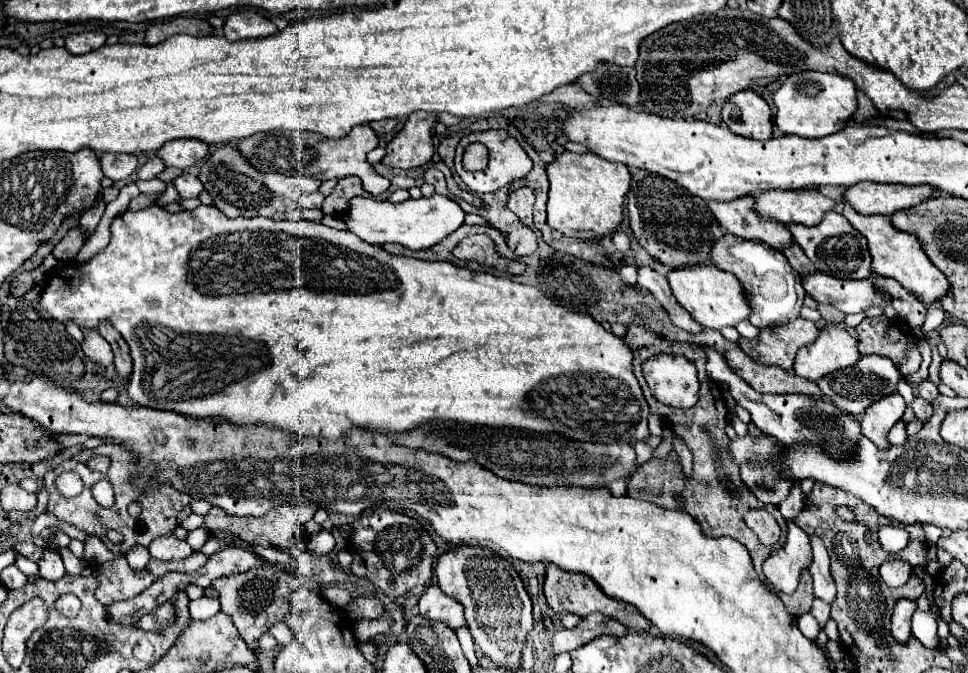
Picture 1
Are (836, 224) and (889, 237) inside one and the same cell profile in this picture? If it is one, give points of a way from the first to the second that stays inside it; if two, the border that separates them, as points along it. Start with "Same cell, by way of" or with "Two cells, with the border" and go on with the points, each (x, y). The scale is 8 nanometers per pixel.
Two cells, with the border (841, 213), (850, 222), (850, 225), (852, 225), (854, 229), (857, 229), (867, 239), (867, 246), (872, 258), (871, 264), (873, 274)

